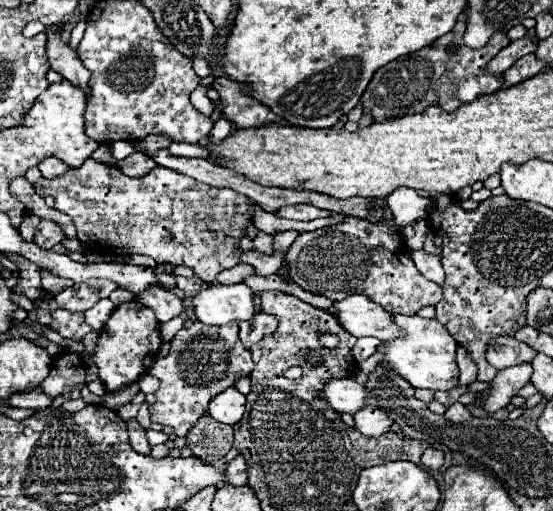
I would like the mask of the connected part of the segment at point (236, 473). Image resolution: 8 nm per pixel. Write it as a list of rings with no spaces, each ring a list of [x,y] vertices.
[[[238,455],[234,461],[230,461],[230,465],[226,467],[226,483],[238,487],[244,485],[248,481],[248,465],[244,461],[242,455]]]

